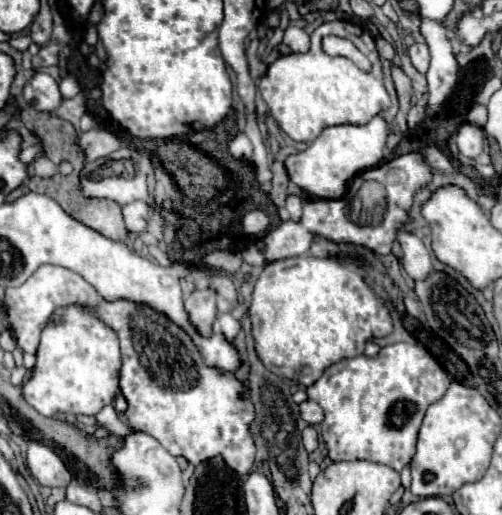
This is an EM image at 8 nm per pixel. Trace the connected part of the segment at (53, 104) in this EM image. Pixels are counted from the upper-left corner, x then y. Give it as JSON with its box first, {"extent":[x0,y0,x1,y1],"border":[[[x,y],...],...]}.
{"extent":[22,72,64,112],"border":[[[36,72],[30,78],[30,82],[26,82],[22,96],[32,108],[42,110],[42,112],[52,112],[64,102],[58,82],[50,74],[44,74],[44,72]]]}

